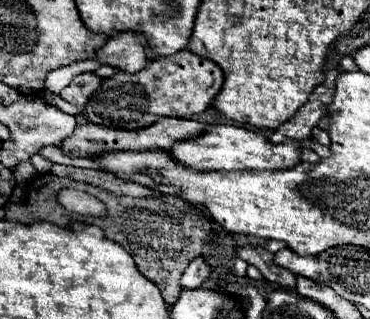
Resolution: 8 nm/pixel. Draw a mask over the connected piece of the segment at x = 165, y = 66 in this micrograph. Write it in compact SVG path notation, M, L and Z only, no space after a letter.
M183 49L175 55L151 61L145 69L137 73L117 71L113 77L105 79L99 91L91 95L87 103L85 117L91 123L119 129L141 129L155 123L157 117L189 117L205 111L223 85L221 67L201 55Z

